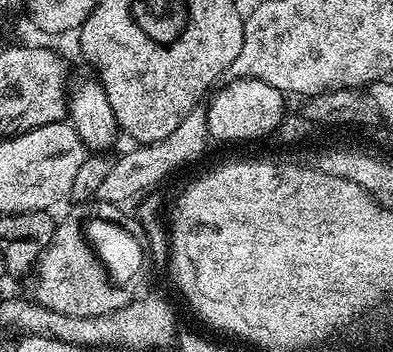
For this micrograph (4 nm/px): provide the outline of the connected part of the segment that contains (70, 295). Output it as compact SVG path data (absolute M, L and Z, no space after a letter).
M77 217L60 218L53 237L45 246L36 266L36 300L45 309L72 317L98 317L121 309L131 299L120 284L114 284L105 267L86 241L85 225Z

